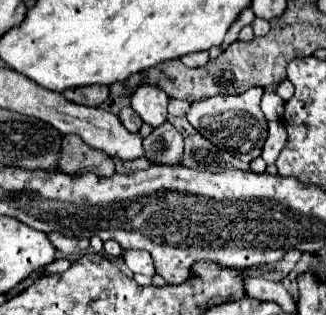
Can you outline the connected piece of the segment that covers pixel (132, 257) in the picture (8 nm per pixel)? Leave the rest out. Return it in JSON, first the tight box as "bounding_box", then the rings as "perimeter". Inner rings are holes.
{"bounding_box":[123,250,155,278],"perimeter":[[[123,250],[123,260],[133,274],[145,274],[153,278],[155,268],[153,268],[151,254],[147,250]]]}

